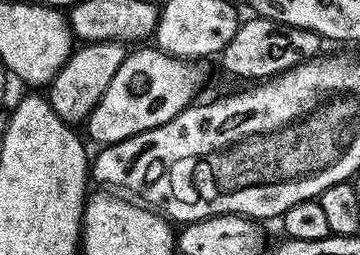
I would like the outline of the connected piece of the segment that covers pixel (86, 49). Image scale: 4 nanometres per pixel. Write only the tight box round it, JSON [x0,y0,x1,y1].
[46,40,126,126]

